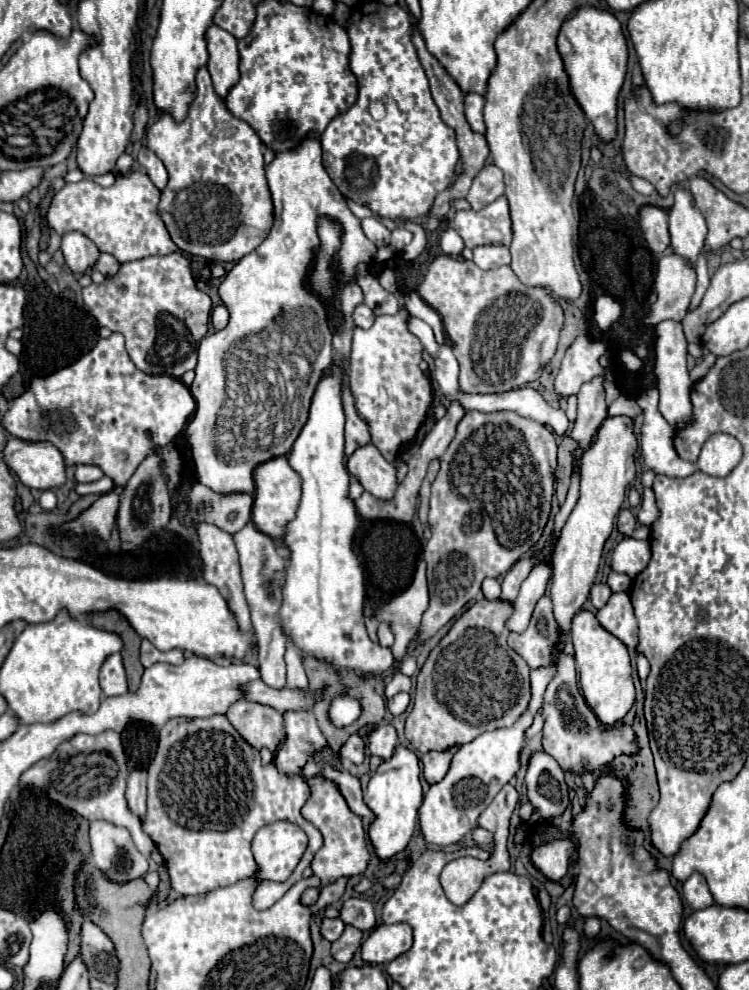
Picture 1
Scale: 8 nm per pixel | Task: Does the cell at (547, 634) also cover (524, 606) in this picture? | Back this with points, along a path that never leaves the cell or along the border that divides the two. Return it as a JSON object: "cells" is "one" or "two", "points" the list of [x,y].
{"cells":"two","points":[[510,633],[522,634],[528,628],[528,623],[530,623],[533,610],[539,598],[548,593]]}

